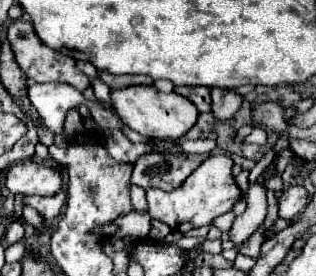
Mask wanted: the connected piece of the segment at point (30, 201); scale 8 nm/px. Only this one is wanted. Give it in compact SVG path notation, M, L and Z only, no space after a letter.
M64 191L56 193L54 197L38 197L38 195L26 197L26 205L32 205L46 221L56 219L60 215L64 203L66 203L66 193Z

